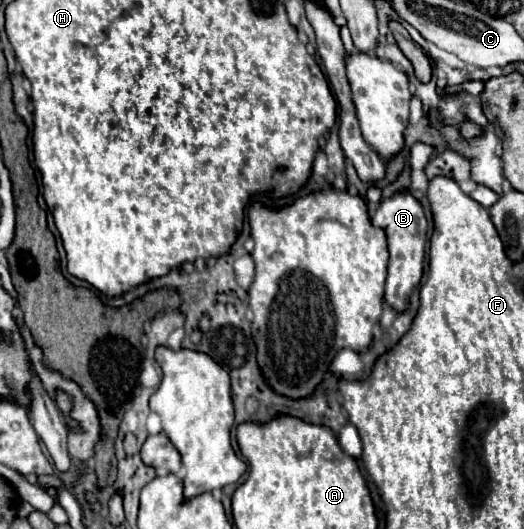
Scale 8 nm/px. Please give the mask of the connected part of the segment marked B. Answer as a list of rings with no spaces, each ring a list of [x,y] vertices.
[[[400,189],[396,195],[380,201],[372,223],[382,227],[388,237],[390,261],[388,261],[388,277],[386,277],[386,293],[384,293],[386,301],[396,311],[404,311],[406,295],[420,283],[420,277],[422,277],[422,261],[424,261],[426,231],[428,231],[424,207],[408,189]]]

